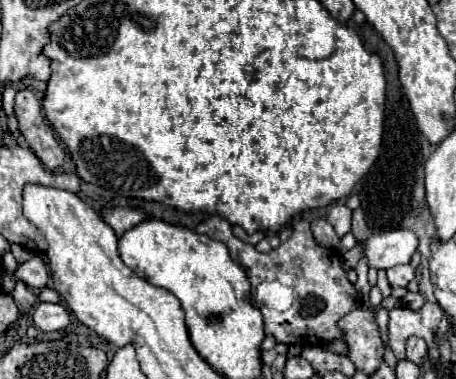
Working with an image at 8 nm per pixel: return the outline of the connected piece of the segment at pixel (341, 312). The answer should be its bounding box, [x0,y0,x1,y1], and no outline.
[196,216,360,346]

